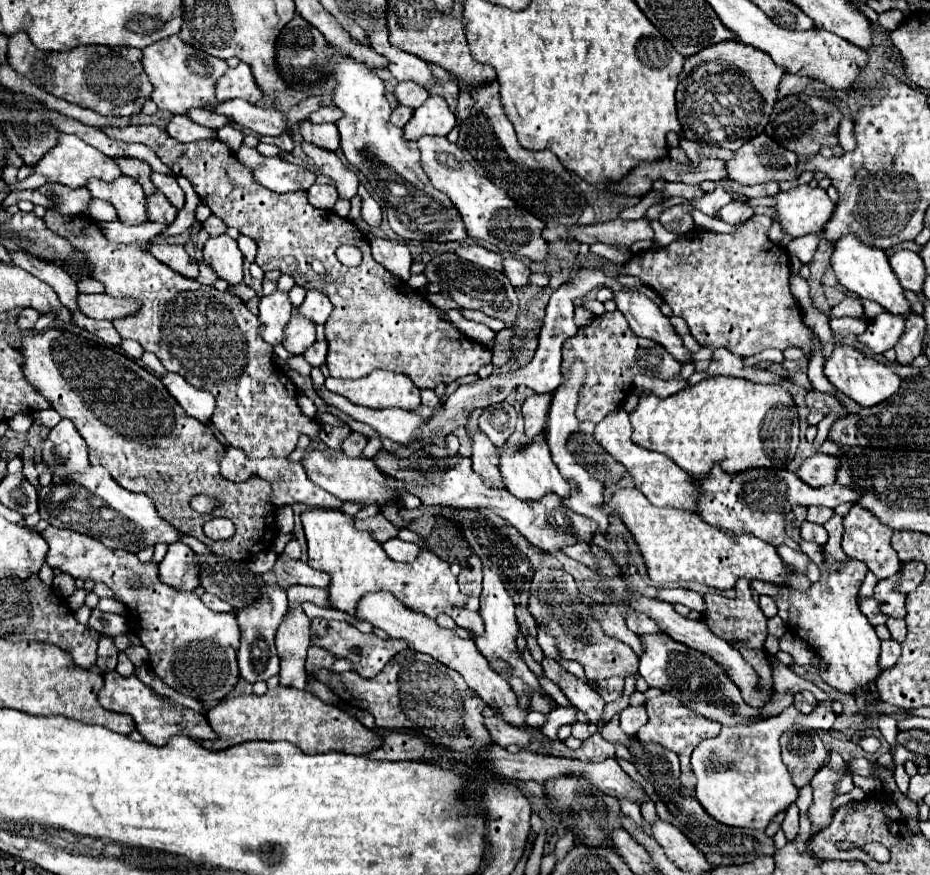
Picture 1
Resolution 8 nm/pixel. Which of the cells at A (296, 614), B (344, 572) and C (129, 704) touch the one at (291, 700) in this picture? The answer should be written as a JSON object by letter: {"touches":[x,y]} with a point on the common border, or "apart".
{"A":{"touches":[292,687]},"B":"apart","C":{"touches":[212,729]}}

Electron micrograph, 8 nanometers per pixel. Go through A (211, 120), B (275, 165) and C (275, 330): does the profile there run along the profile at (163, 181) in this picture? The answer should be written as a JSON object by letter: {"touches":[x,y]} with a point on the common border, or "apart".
{"A":"apart","B":"apart","C":"apart"}

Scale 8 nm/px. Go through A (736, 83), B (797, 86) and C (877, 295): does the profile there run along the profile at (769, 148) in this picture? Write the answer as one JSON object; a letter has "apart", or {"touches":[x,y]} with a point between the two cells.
{"A":{"touches":[749,139]},"B":"apart","C":"apart"}

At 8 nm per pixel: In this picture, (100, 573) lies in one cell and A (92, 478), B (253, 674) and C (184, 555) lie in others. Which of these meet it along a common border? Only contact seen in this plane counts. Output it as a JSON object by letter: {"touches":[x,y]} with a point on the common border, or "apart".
{"A":{"touches":[93,538]},"B":{"touches":[239,643]},"C":{"touches":[167,585]}}

